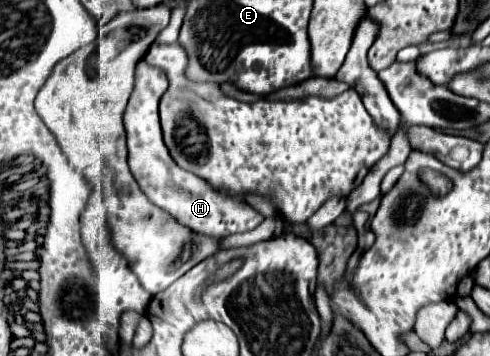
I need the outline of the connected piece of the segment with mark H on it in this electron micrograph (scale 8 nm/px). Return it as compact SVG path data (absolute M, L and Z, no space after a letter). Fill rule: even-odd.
M141 61L137 65L135 89L131 93L131 99L125 111L129 167L139 187L157 207L163 207L193 231L203 231L205 235L217 235L217 237L253 231L265 219L259 211L245 207L245 203L233 203L231 199L225 199L221 193L213 191L205 181L199 181L197 175L181 169L171 159L161 137L159 111L157 111L159 99L165 91L167 91L167 79L161 73L161 69L149 67L145 61Z

